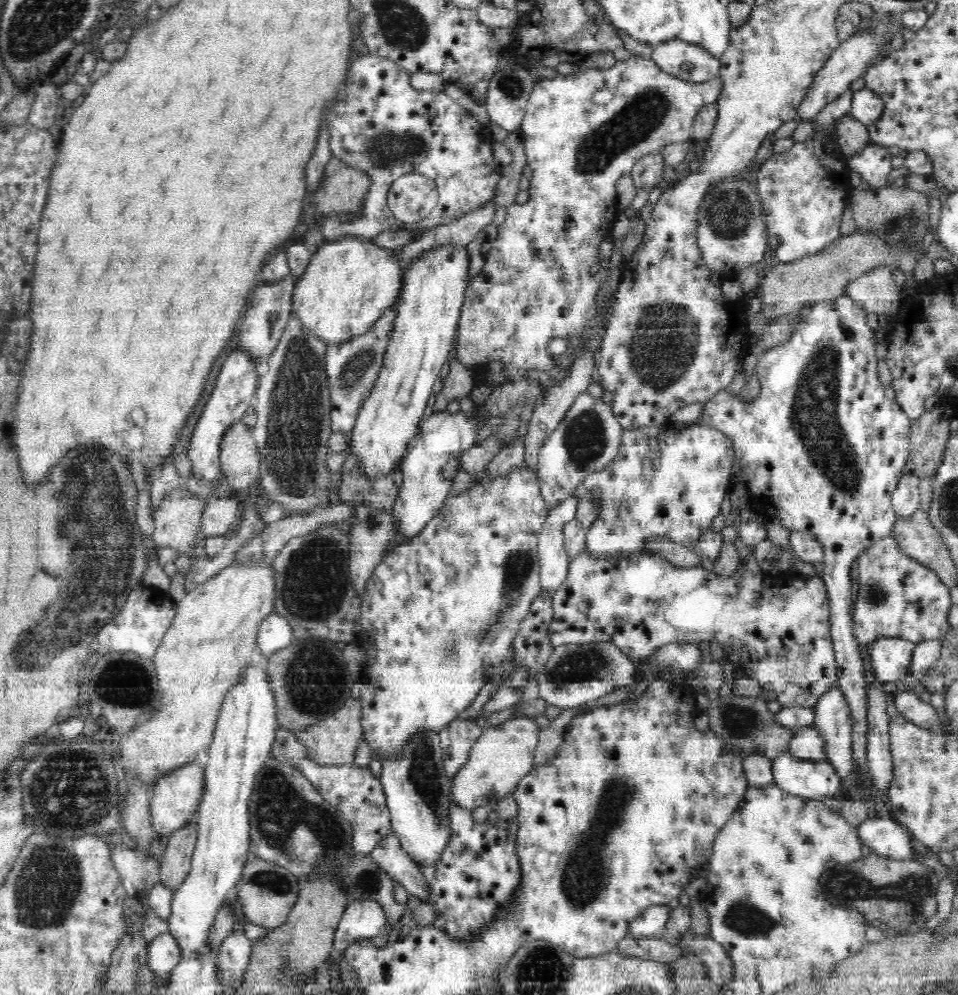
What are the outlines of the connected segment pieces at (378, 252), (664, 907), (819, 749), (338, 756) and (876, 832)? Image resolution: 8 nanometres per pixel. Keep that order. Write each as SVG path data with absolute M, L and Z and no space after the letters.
M346 236L325 242L313 254L306 272L300 276L293 290L291 306L301 327L312 336L320 336L328 345L346 342L368 332L374 323L392 308L400 297L404 284L404 269L394 250L374 245L357 237Z
M669 903L648 906L644 912L640 913L640 916L633 919L632 924L629 926L629 934L634 938L659 935L660 932L663 932L673 905L673 903Z
M814 726L796 731L788 746L789 755L801 760L827 761L825 744Z
M350 697L325 720L296 733L297 740L306 748L309 760L318 765L353 764L358 744L363 740L361 708L361 699Z
M868 818L855 830L858 831L860 842L870 846L873 853L898 861L916 858L911 834L894 818Z

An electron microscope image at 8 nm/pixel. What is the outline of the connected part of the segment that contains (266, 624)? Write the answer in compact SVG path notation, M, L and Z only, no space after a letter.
M274 612L268 614L257 632L258 653L263 658L272 656L274 652L286 648L294 641L292 627L284 616Z

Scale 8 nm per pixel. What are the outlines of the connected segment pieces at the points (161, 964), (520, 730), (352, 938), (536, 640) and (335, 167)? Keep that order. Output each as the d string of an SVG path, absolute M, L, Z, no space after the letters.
M170 933L161 934L148 943L147 967L160 978L168 976L180 959L181 948Z
M516 717L499 726L484 726L482 736L472 746L467 764L451 782L451 800L472 811L513 795L520 780L533 768L541 732L534 717Z
M350 900L334 934L333 954L344 952L350 944L356 944L358 938L376 936L387 921L376 900Z
M542 592L534 599L530 612L520 622L518 634L512 642L516 648L516 664L532 672L542 670L554 647L549 640L549 624L553 620L553 598L550 592Z
M333 156L313 194L316 210L326 216L358 210L371 184L372 180L361 169L350 168Z

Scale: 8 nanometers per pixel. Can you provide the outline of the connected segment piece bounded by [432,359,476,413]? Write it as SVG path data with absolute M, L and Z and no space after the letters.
M451 359L448 366L450 372L443 380L442 392L435 395L432 413L446 410L445 408L450 401L468 396L472 388L476 386L476 382L473 381L473 373L467 372L467 368L464 368L458 360Z

